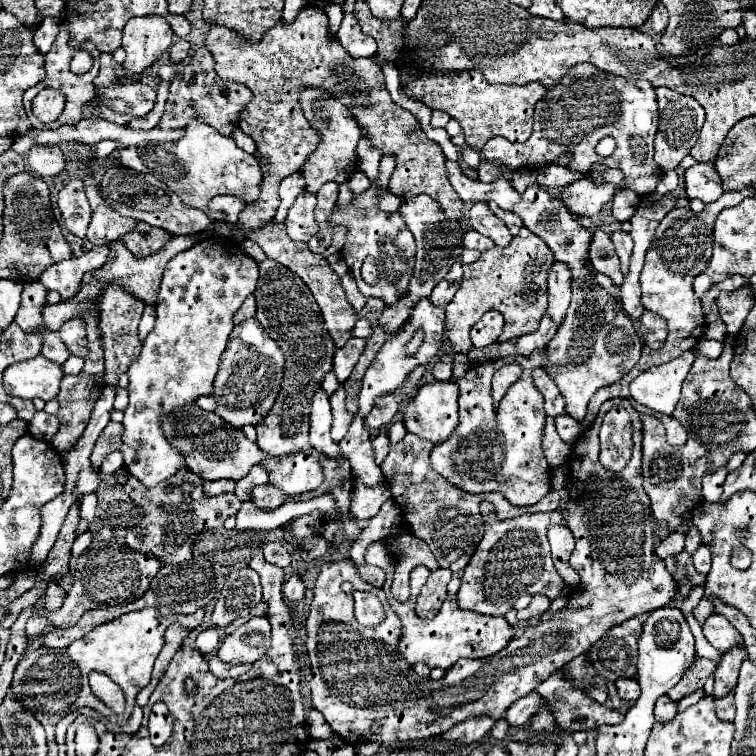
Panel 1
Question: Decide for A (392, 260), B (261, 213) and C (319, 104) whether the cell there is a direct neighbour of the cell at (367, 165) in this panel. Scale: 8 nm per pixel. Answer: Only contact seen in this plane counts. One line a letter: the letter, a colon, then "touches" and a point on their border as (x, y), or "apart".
A: touches (378, 169)
B: touches (370, 140)
C: touches (355, 149)

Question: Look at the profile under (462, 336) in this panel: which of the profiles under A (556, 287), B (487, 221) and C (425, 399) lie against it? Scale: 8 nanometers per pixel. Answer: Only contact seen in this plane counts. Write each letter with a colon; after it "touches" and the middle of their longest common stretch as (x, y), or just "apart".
A: touches (546, 286)
B: touches (505, 246)
C: apart

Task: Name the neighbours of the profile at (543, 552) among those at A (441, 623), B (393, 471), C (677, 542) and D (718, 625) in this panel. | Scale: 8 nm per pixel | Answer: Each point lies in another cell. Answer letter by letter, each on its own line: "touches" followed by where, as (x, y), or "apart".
A: touches (475, 611)
B: touches (481, 537)
C: apart
D: apart

